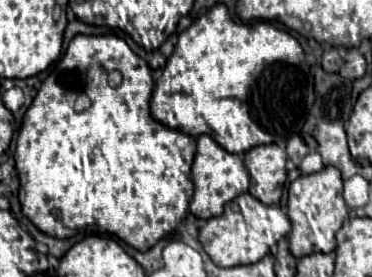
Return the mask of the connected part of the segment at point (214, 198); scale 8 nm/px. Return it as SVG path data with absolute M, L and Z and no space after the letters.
M200 135L196 143L198 143L198 149L192 163L194 197L190 201L190 213L194 213L198 219L210 219L210 217L222 215L222 209L228 201L248 191L250 175L246 173L246 165L240 159L240 155L234 155L222 149L210 135Z

